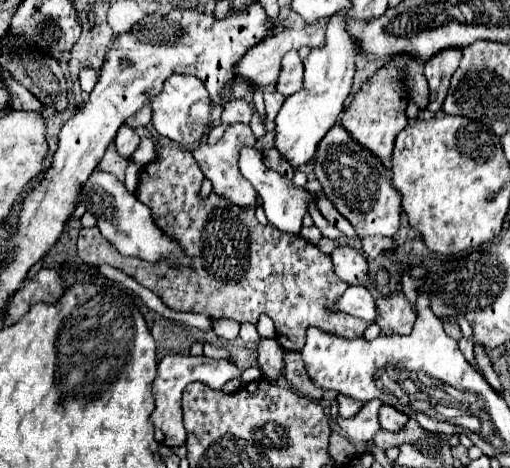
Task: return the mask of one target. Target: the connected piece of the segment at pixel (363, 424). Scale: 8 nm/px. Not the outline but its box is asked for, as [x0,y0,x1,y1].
[337,399,382,444]

